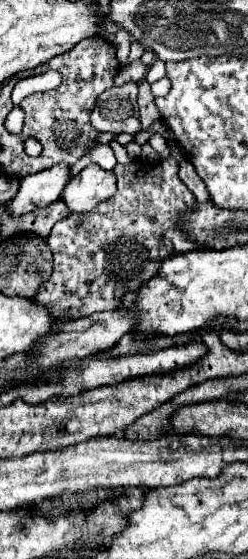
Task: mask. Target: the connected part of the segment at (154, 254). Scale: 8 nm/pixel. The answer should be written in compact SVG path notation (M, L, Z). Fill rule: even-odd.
M171 155L155 165L145 161L137 161L131 165L115 165L113 173L117 175L117 195L113 195L113 199L99 203L89 213L75 213L55 223L51 235L47 237L47 245L53 253L53 273L39 287L37 295L31 301L45 307L49 315L59 321L87 317L95 311L111 311L117 307L125 293L139 291L139 287L157 273L159 263L165 257L199 249L187 239L183 231L177 231L175 227L181 213L195 203L193 193L181 183L177 171L177 161Z

